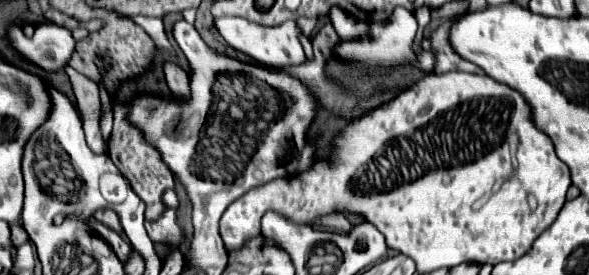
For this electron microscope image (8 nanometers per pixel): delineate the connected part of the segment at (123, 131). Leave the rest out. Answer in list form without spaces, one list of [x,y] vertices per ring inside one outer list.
[[[117,104],[113,108],[113,112],[117,112],[115,120],[117,124],[113,124],[113,134],[111,134],[111,140],[109,140],[109,156],[113,158],[115,166],[121,170],[121,174],[131,182],[135,194],[145,200],[146,220],[157,220],[159,214],[165,210],[165,206],[161,204],[161,194],[167,190],[167,188],[173,188],[175,186],[175,180],[173,180],[173,174],[169,172],[169,168],[163,164],[159,152],[149,146],[145,142],[145,138],[141,136],[141,132],[133,126],[129,126],[129,122],[125,120],[125,108],[121,104]]]

